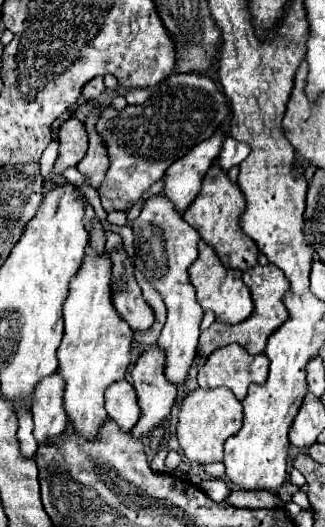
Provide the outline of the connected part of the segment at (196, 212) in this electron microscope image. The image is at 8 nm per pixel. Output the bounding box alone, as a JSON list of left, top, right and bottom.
[183,166,259,270]

